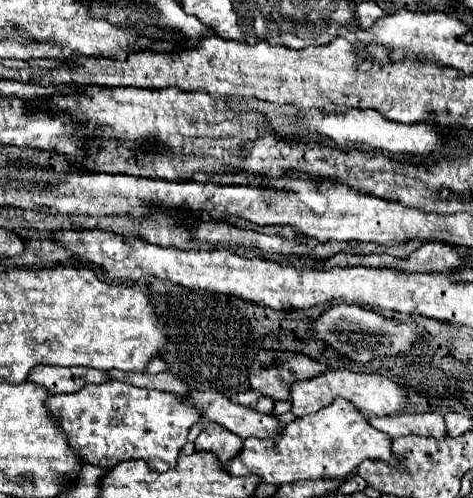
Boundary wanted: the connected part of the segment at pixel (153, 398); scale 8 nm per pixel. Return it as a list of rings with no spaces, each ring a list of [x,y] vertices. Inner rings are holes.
[[[122,381],[84,385],[80,391],[70,395],[50,395],[46,405],[54,415],[54,419],[60,423],[62,431],[70,435],[70,443],[82,455],[82,461],[104,469],[112,469],[114,465],[118,465],[118,461],[128,459],[144,459],[154,471],[172,469],[172,465],[176,465],[182,447],[186,445],[188,429],[202,419],[202,413],[194,405],[190,405],[184,397],[156,389],[140,389]]]

